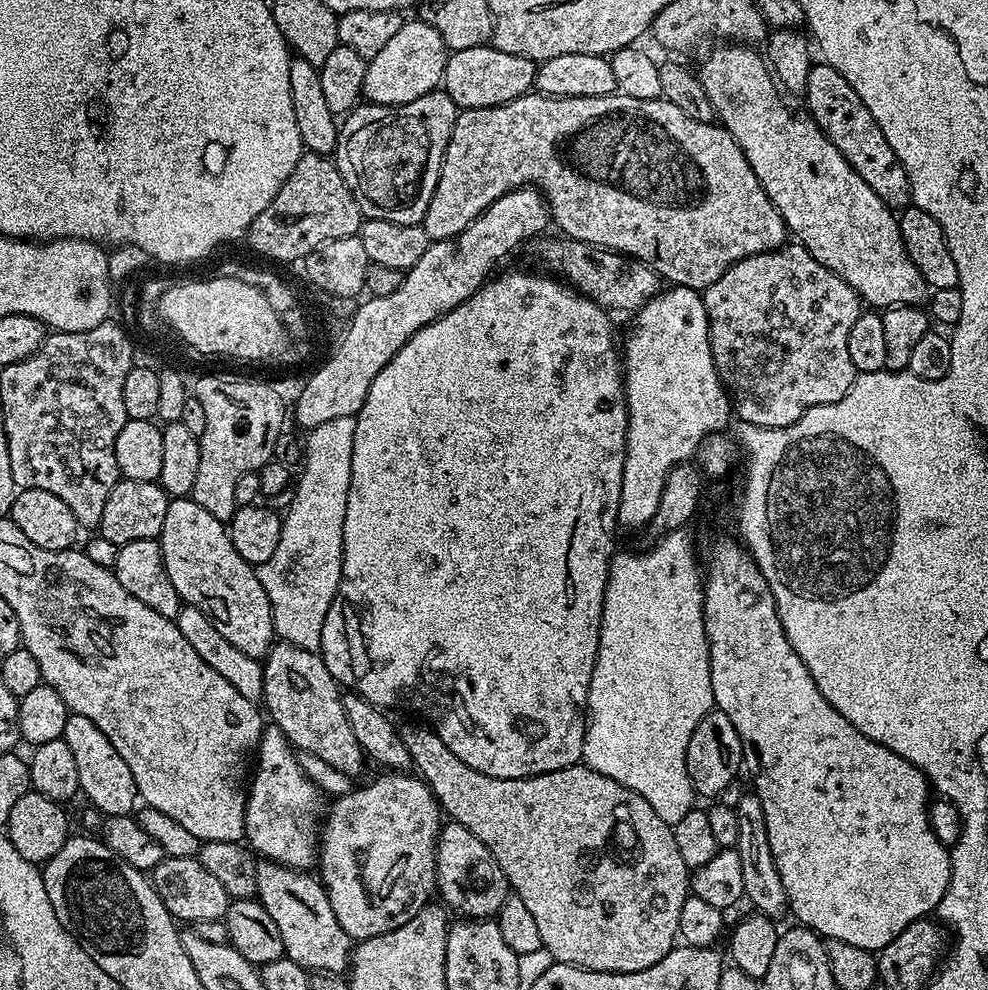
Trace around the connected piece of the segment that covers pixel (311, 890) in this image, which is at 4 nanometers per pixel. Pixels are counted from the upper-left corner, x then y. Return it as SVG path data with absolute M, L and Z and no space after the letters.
M261 859L256 865L255 899L270 914L270 918L278 926L278 934L282 934L284 954L287 959L298 962L298 966L311 970L316 974L340 974L349 967L352 959L354 941L351 936L338 926L338 918L334 918L334 906L330 906L330 898L323 884L315 875L304 870L287 868L284 864L275 864L272 860Z

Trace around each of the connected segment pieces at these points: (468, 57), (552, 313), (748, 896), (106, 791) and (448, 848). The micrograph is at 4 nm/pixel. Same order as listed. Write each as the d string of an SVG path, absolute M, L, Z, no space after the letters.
M491 46L452 52L444 67L443 91L456 103L457 109L489 108L525 95L535 85L537 65L518 54L499 52Z
M504 272L493 275L466 302L454 306L445 316L439 316L430 322L418 334L394 354L394 358L374 378L370 390L366 394L366 402L356 413L356 429L354 430L354 454L350 470L350 490L346 498L346 522L342 526L344 539L344 561L342 562L342 578L332 603L336 632L340 635L340 648L323 649L326 670L336 680L337 685L352 690L371 704L388 710L391 704L403 692L413 692L416 704L420 708L440 708L440 724L438 731L442 742L458 754L466 766L474 766L487 776L503 780L520 780L524 776L537 776L543 772L553 772L568 768L572 764L581 763L584 754L584 730L586 727L585 709L588 707L588 687L594 674L594 666L598 658L598 642L600 641L600 619L604 605L604 591L608 581L608 565L614 555L612 535L618 529L620 514L620 495L622 494L622 470L626 458L626 434L628 433L628 403L624 401L624 382L622 379L622 360L618 355L618 336L612 333L612 320L607 311L597 306L593 300L587 300L579 292L570 290L568 285L551 275L535 276L532 272Z
M745 794L742 802L736 807L738 814L738 842L736 853L742 858L742 886L744 900L752 903L757 913L767 916L773 922L780 922L784 912L789 911L786 890L782 886L782 878L778 874L778 866L774 862L774 854L770 850L770 838L766 834L766 814L762 814L762 802L754 794Z
M69 715L62 738L74 753L80 792L88 799L87 803L105 817L129 815L138 804L134 774L130 774L130 766L126 766L122 754L114 750L110 738L106 738L106 734L102 734L102 730L98 730L90 718L73 715Z
M448 822L441 827L440 837L436 839L436 892L439 899L453 913L460 912L456 914L461 917L492 918L506 902L510 889L506 874L502 874L490 850L482 846L466 826Z

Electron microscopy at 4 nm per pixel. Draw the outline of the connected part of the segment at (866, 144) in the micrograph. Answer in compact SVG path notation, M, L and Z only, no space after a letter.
M816 62L806 78L802 96L808 99L806 108L814 123L830 138L830 142L834 142L834 146L838 146L842 158L862 174L862 182L866 182L866 186L870 186L870 190L874 190L874 194L878 194L889 208L903 210L909 207L912 191L906 170L902 162L898 162L898 154L890 150L886 134L882 134L878 122L874 122L874 114L870 114L862 98L854 94L854 86L850 86L834 66Z

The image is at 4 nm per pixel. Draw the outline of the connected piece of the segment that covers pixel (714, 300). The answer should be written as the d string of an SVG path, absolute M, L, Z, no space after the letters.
M798 242L734 262L718 282L703 289L702 295L714 366L737 421L759 428L781 428L798 422L814 406L846 398L846 390L858 375L854 362L850 362L849 339L850 330L860 317L862 301L834 270L826 270Z

